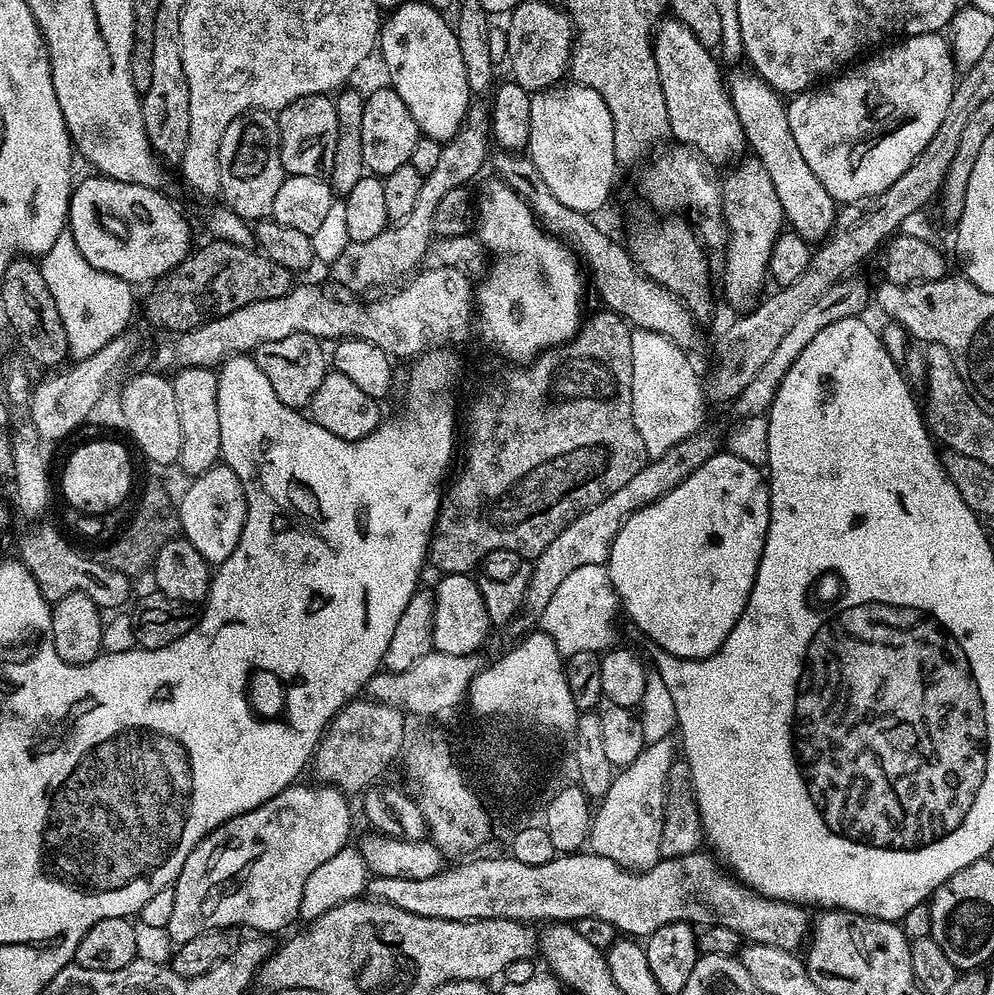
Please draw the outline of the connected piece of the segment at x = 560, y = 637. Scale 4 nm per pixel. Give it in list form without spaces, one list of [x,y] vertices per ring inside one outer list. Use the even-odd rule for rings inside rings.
[[[602,564],[578,566],[578,570],[570,570],[570,574],[558,582],[558,590],[554,590],[550,602],[546,602],[546,610],[542,610],[538,628],[553,639],[561,657],[567,658],[579,651],[600,654],[617,643],[616,608],[618,612],[618,597],[607,567]]]

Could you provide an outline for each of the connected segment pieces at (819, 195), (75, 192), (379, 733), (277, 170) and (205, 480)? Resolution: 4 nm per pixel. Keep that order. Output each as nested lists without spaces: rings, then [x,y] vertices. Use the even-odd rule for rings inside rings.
[[[747,71],[730,76],[734,114],[738,114],[738,122],[742,122],[747,147],[760,159],[762,166],[766,166],[766,174],[770,174],[770,182],[774,182],[774,191],[778,194],[778,202],[782,202],[787,227],[803,240],[823,241],[837,223],[837,201],[832,199],[826,186],[814,178],[814,170],[810,170],[806,158],[802,158],[802,150],[798,150],[798,142],[794,142],[794,134],[790,134],[790,118],[781,93],[773,90],[755,71]]]
[[[91,174],[72,189],[72,199],[68,202],[67,227],[82,250],[82,258],[98,270],[108,272],[119,280],[127,280],[133,286],[144,284],[147,280],[159,281],[168,275],[173,268],[178,268],[183,260],[188,259],[193,251],[192,228],[188,220],[167,200],[163,191],[109,180],[106,176]]]
[[[357,698],[345,704],[321,736],[310,761],[310,772],[321,785],[339,788],[345,794],[363,793],[377,783],[376,779],[399,754],[400,747],[401,752],[405,747],[404,718],[401,709],[369,698]]]
[[[253,110],[245,112],[222,134],[216,159],[220,167],[220,196],[234,214],[249,222],[271,217],[278,186],[286,175],[280,157],[280,126],[270,112]]]
[[[218,462],[201,476],[195,477],[189,484],[192,485],[185,490],[184,497],[180,496],[178,500],[183,539],[192,543],[198,550],[198,554],[207,560],[209,565],[218,566],[226,558],[230,558],[230,554],[234,550],[234,546],[238,546],[238,538],[242,534],[242,526],[246,518],[246,498],[242,490],[242,482],[238,478],[238,474],[234,474],[232,468],[223,462]]]

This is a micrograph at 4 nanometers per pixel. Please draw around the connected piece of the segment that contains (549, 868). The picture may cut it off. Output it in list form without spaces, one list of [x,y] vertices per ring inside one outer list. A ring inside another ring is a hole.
[[[580,850],[575,854],[557,854],[550,862],[546,862],[546,866],[526,866],[526,862],[518,862],[509,858],[507,855],[500,856],[497,860],[472,860],[469,864],[460,864],[457,868],[447,867],[444,871],[438,873],[434,877],[422,878],[421,880],[411,880],[410,878],[392,878],[380,877],[369,879],[367,881],[367,895],[377,900],[384,900],[388,904],[398,906],[402,910],[406,910],[410,914],[422,915],[426,918],[438,918],[439,920],[518,920],[521,922],[533,922],[532,920],[544,920],[540,922],[580,922],[576,920],[588,920],[591,916],[597,916],[604,924],[613,924],[617,928],[617,933],[627,934],[632,938],[647,938],[652,933],[657,932],[662,926],[673,924],[679,920],[684,921],[684,912],[688,912],[688,904],[684,904],[684,872],[688,872],[688,868],[684,868],[684,864],[666,864],[663,860],[647,868],[645,872],[629,871],[623,868],[616,861],[606,858],[605,856],[597,856],[591,850]]]

